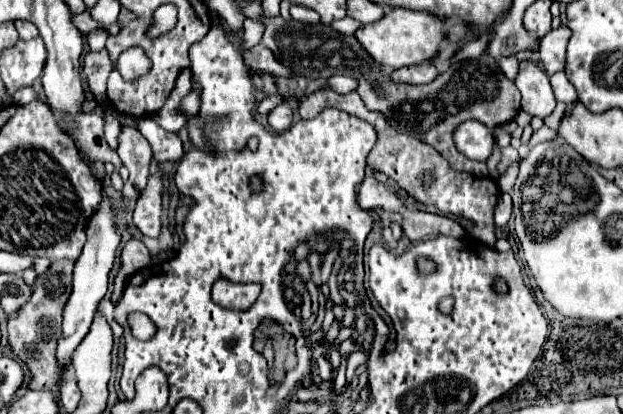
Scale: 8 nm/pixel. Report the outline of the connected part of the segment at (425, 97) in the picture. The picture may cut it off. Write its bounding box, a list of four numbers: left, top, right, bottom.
[264,17,520,177]

